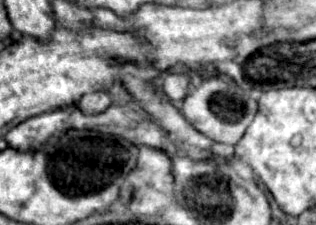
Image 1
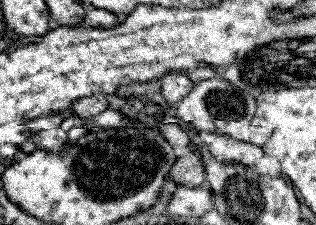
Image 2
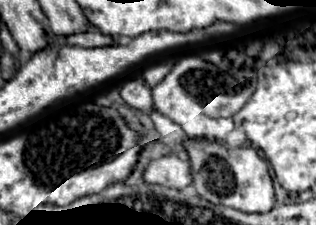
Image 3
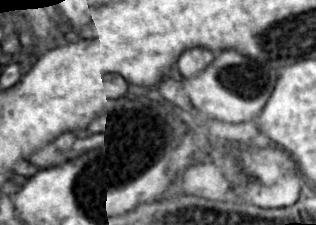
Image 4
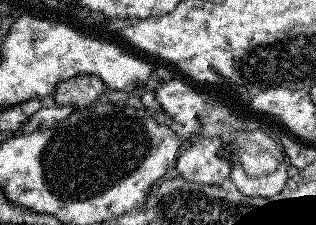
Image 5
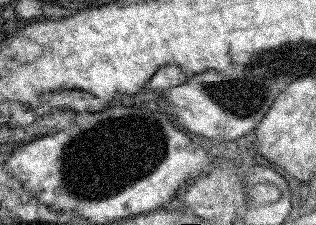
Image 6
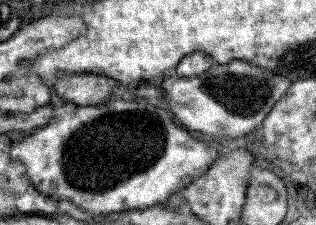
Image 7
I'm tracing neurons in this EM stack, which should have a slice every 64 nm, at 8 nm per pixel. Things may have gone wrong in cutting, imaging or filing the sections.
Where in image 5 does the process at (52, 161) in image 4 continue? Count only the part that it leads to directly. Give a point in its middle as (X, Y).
(9, 121)

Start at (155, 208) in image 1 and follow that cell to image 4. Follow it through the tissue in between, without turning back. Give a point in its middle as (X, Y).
(206, 181)

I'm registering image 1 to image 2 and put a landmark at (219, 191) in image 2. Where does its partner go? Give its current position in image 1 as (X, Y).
(190, 190)

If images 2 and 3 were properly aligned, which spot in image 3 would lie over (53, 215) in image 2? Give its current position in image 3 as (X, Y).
(5, 202)

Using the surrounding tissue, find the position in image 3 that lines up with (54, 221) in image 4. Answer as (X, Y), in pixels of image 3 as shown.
(3, 185)

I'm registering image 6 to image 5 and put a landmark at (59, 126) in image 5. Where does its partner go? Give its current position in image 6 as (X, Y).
(74, 130)

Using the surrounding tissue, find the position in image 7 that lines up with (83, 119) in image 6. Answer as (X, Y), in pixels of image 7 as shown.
(84, 112)

